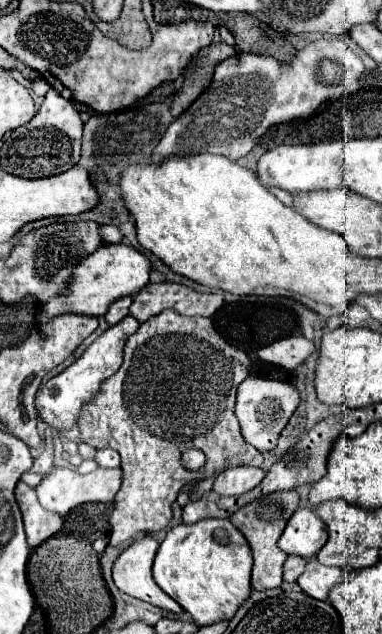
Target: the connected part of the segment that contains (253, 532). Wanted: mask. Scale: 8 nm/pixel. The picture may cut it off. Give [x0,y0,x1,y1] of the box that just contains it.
[230,491,300,591]

